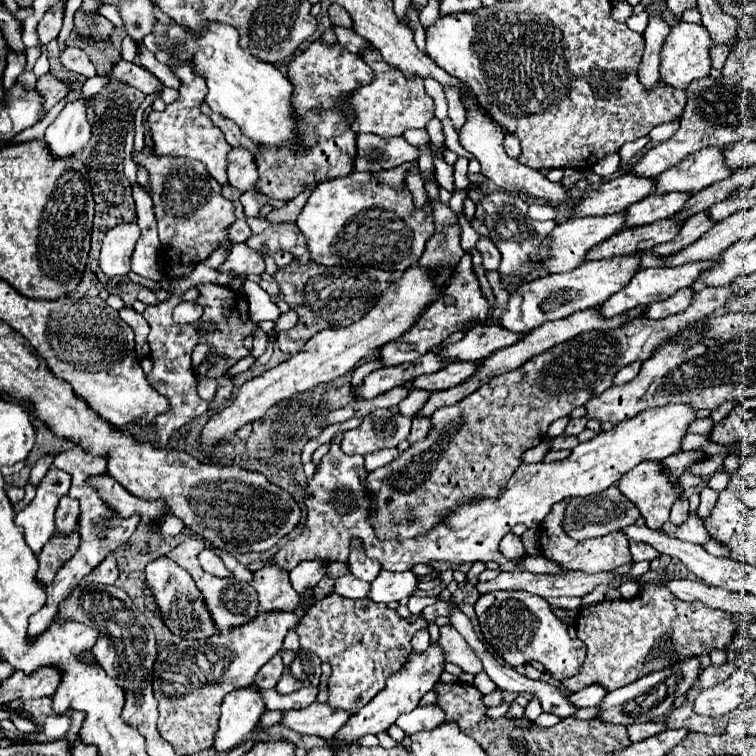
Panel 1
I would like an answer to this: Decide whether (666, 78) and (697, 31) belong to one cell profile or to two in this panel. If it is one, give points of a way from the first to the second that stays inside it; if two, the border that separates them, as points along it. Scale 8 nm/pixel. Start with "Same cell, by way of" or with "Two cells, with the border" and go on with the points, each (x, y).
Same cell, by way of (673, 58)

